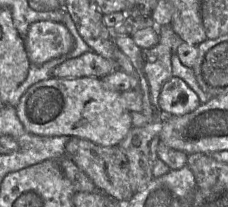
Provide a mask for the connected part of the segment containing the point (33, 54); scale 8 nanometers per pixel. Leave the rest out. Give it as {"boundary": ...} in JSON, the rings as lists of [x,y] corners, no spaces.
{"boundary":[[[36,21],[28,29],[24,45],[30,62],[40,66],[72,51],[74,38],[62,23]]]}

